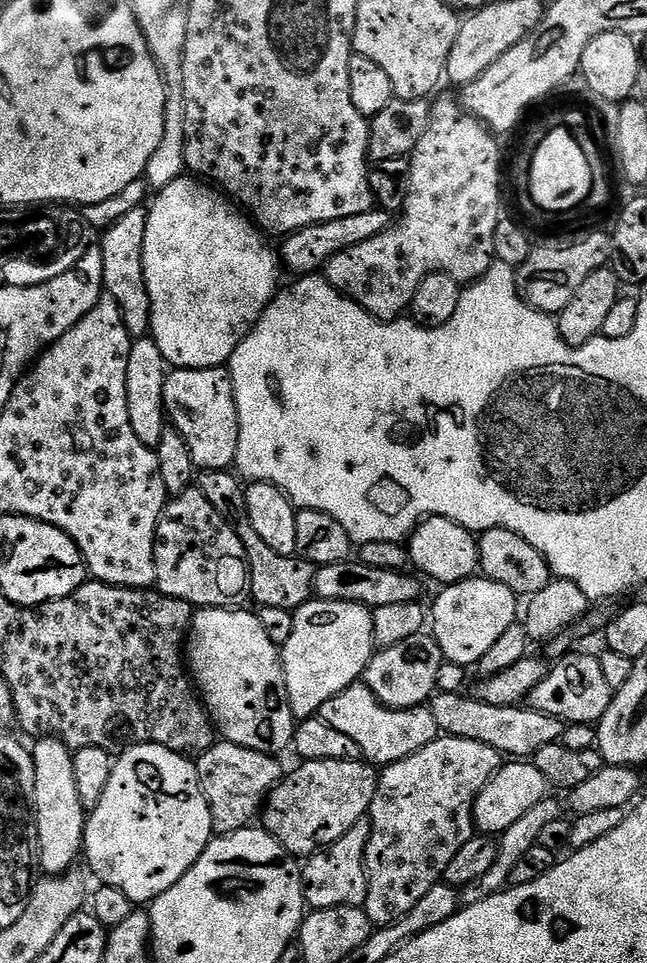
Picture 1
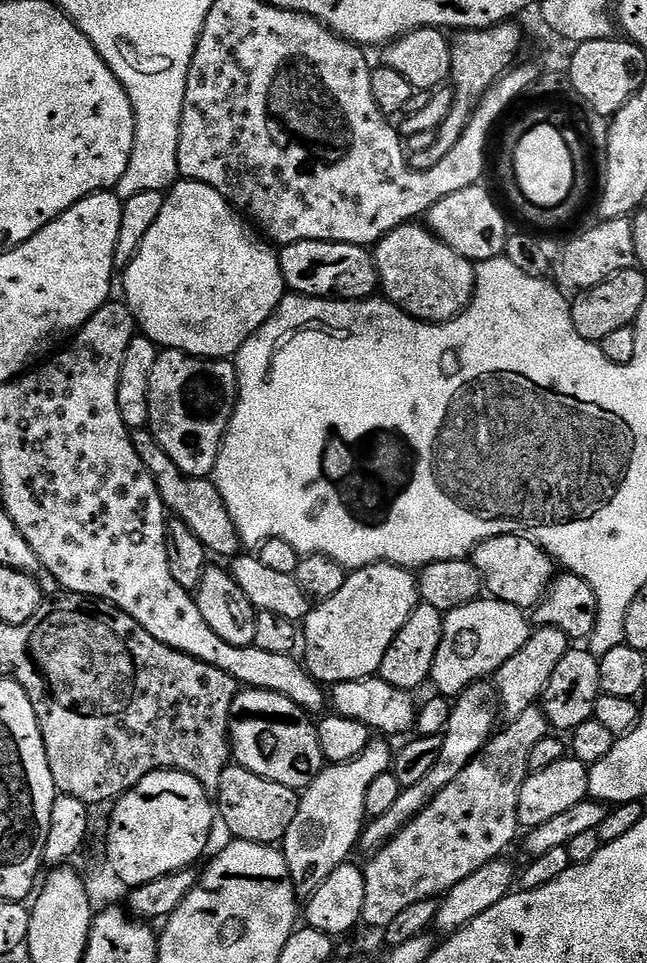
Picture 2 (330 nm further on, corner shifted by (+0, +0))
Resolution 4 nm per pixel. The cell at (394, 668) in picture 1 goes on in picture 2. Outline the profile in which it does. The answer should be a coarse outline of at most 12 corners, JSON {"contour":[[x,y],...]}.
{"contour":[[369,739],[300,792],[282,841],[297,901],[349,863],[370,782],[394,748]]}

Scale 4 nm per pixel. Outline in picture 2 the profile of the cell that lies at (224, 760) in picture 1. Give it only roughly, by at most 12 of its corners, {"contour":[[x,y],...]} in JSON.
{"contour":[[235,762],[214,794],[229,837],[279,845],[300,792]]}

